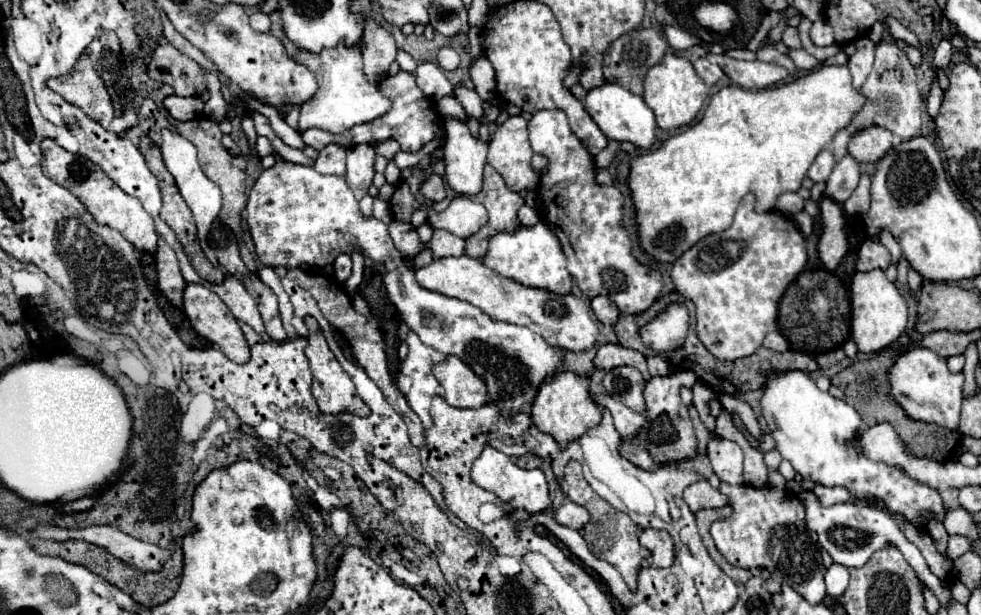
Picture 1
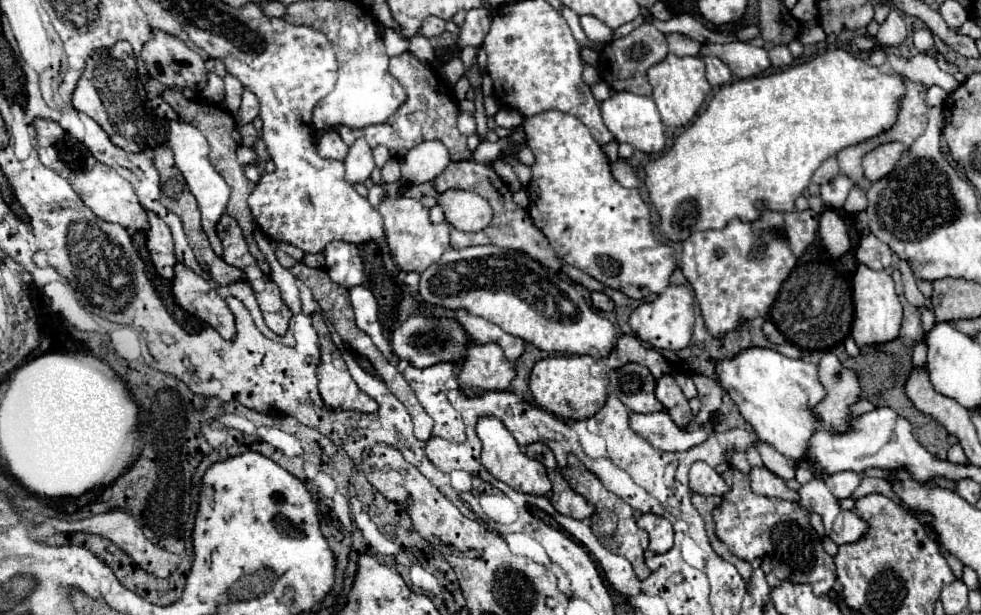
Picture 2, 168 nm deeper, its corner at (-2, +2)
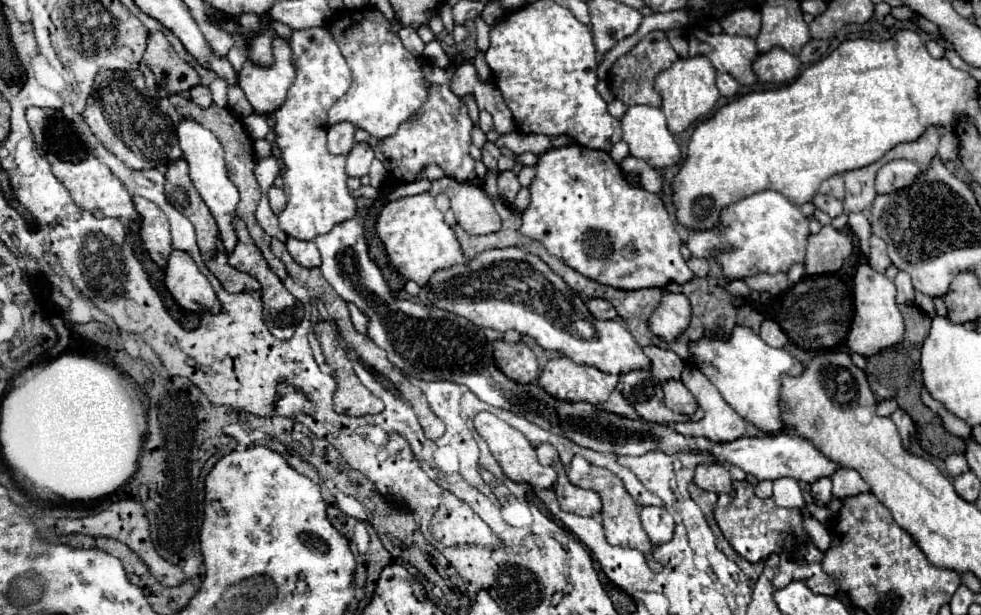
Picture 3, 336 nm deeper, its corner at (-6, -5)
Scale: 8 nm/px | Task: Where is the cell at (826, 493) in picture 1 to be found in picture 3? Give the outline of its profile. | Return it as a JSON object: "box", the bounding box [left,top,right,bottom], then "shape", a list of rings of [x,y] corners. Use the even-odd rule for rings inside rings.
{"box":[832,468,870,498],"shape":[[[838,468],[832,474],[832,482],[834,482],[834,496],[836,498],[846,498],[846,496],[856,496],[862,492],[868,492],[870,486],[862,480],[862,476],[856,470],[848,470],[848,468]]]}

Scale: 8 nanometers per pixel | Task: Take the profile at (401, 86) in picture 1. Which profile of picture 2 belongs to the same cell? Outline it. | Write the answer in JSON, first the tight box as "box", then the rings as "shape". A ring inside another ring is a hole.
{"box":[334,51,472,161],"shape":[[[408,51],[402,53],[402,55],[398,55],[398,57],[392,57],[388,71],[406,89],[406,93],[408,93],[406,103],[386,123],[368,125],[364,129],[350,129],[350,127],[344,127],[344,125],[334,127],[334,131],[342,137],[342,141],[346,145],[352,145],[354,139],[366,139],[370,147],[386,145],[390,149],[390,155],[394,159],[402,159],[418,143],[430,141],[430,139],[438,139],[438,141],[442,141],[448,147],[450,157],[454,161],[468,161],[472,153],[470,153],[470,149],[466,145],[466,137],[456,127],[456,111],[458,111],[458,107],[456,107],[454,99],[450,97],[450,93],[448,93],[450,89],[444,85],[440,73],[436,73],[428,65],[422,65]]]}

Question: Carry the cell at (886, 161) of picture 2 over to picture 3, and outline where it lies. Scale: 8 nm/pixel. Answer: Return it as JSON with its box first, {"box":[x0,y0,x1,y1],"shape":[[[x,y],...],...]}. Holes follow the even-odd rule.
{"box":[876,160,920,194],"shape":[[[894,160],[890,164],[884,164],[876,176],[876,192],[890,194],[908,188],[914,184],[918,174],[920,174],[918,164],[910,160]]]}

